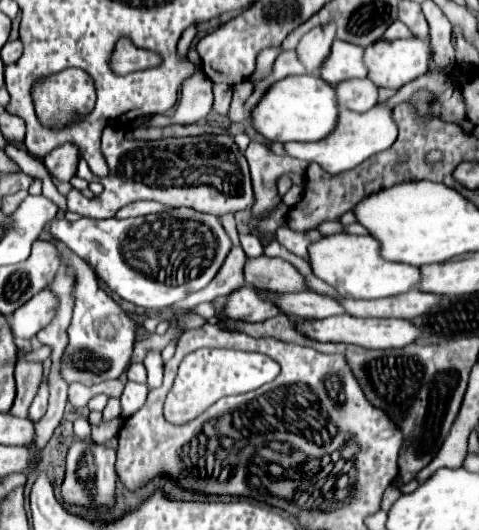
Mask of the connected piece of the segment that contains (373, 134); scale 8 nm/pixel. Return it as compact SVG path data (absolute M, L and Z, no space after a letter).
M371 108L367 112L351 112L351 110L339 110L339 124L335 124L335 132L331 136L325 136L317 142L289 142L283 144L285 154L291 158L317 162L325 172L339 174L343 170L351 170L359 166L363 160L391 148L391 144L397 138L397 126L391 118L391 108Z

